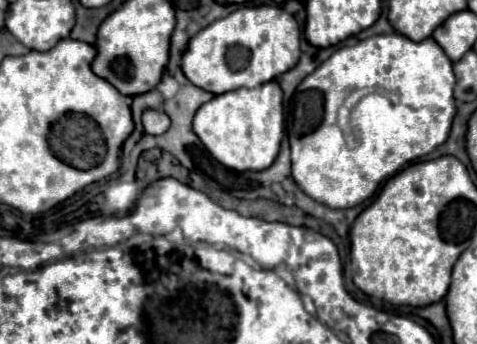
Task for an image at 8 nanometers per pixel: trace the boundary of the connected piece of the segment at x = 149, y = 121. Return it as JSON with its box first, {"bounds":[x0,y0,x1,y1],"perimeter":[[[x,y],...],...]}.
{"bounds":[143,110,169,136],"perimeter":[[[145,110],[143,112],[143,130],[145,134],[151,134],[151,136],[159,136],[163,132],[169,130],[169,116],[165,116],[163,110]]]}

